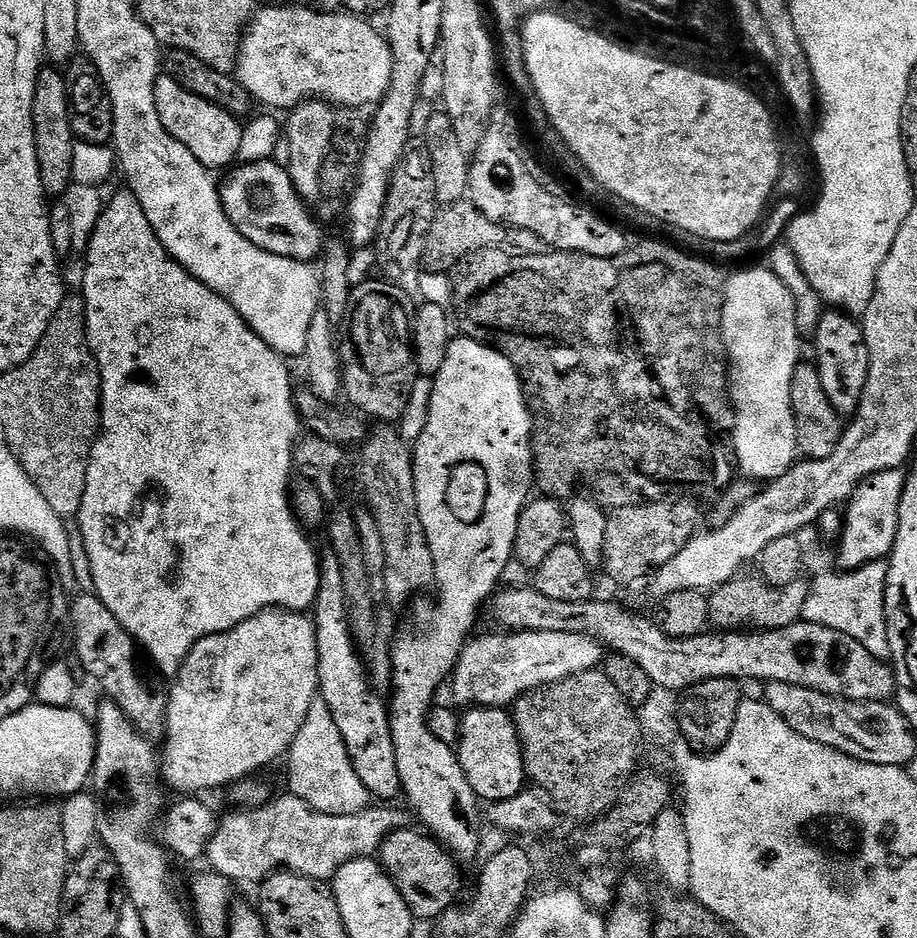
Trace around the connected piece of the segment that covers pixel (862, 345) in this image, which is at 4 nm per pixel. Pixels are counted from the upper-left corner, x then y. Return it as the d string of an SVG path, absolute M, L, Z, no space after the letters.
M828 310L823 313L820 325L814 337L816 357L814 363L820 371L822 390L826 390L826 398L830 398L830 406L842 418L856 415L856 407L860 405L862 390L866 390L868 377L868 347L864 341L863 327L846 312Z

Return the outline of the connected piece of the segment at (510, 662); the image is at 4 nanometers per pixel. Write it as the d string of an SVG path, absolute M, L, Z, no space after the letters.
M503 630L489 633L489 636L469 639L450 677L452 692L463 706L507 709L535 688L545 688L574 674L599 669L606 655L599 641L586 634Z

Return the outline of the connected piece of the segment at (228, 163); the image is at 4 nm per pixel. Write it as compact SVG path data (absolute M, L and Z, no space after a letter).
M167 74L156 79L154 106L158 106L158 118L162 118L162 126L166 126L168 133L178 138L178 142L182 142L182 146L186 146L190 154L202 162L202 166L209 170L228 170L237 163L244 137L241 117L230 114L222 106L208 102L198 94L190 94L190 90L178 86L178 82L174 82L174 78Z

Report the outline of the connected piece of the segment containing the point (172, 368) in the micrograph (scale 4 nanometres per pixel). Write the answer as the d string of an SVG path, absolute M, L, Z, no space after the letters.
M121 190L113 200L111 197L105 203L102 218L98 218L98 226L88 243L86 259L88 259L88 265L84 268L84 289L82 289L82 295L84 297L84 305L86 306L88 345L100 367L100 390L102 395L100 397L101 430L90 454L90 466L86 470L86 490L84 491L78 517L80 536L84 539L84 552L88 555L88 568L92 571L93 585L91 584L91 587L94 589L96 596L102 598L102 602L106 602L106 610L110 610L110 614L114 614L114 618L118 618L118 622L122 622L122 626L132 635L137 645L143 651L144 648L148 651L149 658L168 675L168 678L172 678L180 671L180 666L190 654L190 650L202 638L213 636L214 634L222 634L226 630L234 630L234 626L246 622L246 618L254 618L254 614L265 612L268 608L285 608L288 612L307 613L316 603L316 595L318 594L318 586L320 585L320 560L318 559L318 552L316 556L311 542L304 537L306 532L300 521L296 518L296 513L290 499L290 483L288 484L288 479L291 478L292 472L294 476L292 454L298 443L298 437L302 432L300 415L296 412L292 376L288 373L289 361L285 357L279 356L274 350L270 350L270 346L266 346L266 342L262 342L262 338L258 338L258 334L254 334L254 330L250 330L248 323L238 314L238 310L234 310L234 306L230 306L230 302L226 302L226 298L214 294L214 290L210 290L205 284L198 282L198 278L190 275L165 250L162 242L158 242L158 238L154 234L150 222L146 222L146 214L142 214L142 206L138 206L138 198L134 198L132 192Z

